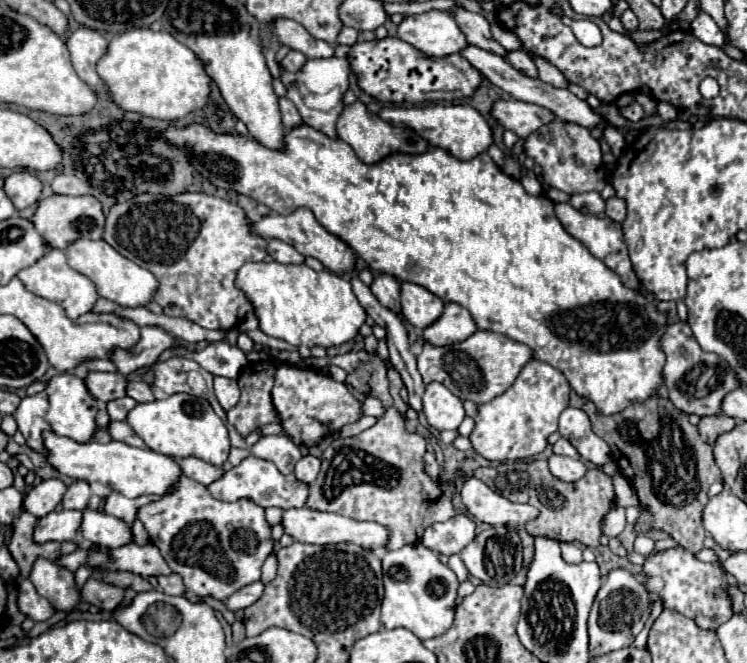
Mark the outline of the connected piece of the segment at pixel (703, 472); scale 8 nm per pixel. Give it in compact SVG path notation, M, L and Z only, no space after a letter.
M653 395L643 403L633 403L613 417L595 411L591 401L585 401L583 411L589 415L593 431L609 445L611 459L617 463L619 471L631 479L641 503L649 507L649 513L641 513L637 529L663 529L687 551L701 551L705 539L701 515L709 501L707 489L713 481L721 481L723 477L713 461L713 449L701 441L687 413L681 413L661 395Z

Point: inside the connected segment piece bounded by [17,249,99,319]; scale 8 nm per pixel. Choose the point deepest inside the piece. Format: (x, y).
(51, 277)

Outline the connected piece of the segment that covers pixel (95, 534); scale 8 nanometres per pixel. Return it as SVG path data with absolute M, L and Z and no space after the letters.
M83 511L81 537L103 547L119 547L133 541L133 533L127 523L97 511Z

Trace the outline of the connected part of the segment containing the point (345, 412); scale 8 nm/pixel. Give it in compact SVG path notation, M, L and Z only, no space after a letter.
M279 365L273 387L273 403L281 417L285 435L289 435L297 445L315 445L327 433L339 431L343 425L361 417L361 403L349 393L345 383L337 383L321 371L303 367Z

